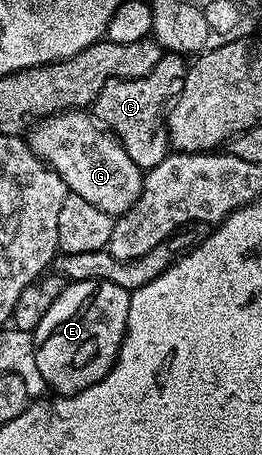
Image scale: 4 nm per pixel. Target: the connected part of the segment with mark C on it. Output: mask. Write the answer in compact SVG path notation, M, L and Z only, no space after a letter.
M170 51L164 52L161 63L149 71L149 75L141 75L141 79L113 79L101 87L101 95L97 95L93 106L93 116L100 126L106 127L125 147L125 155L137 163L137 167L144 171L157 167L161 159L165 159L169 152L169 142L167 139L167 118L165 110L178 97L181 90L185 87L187 78L188 62L180 54Z

